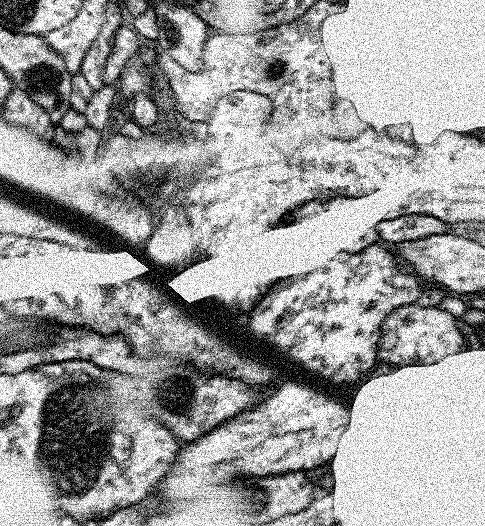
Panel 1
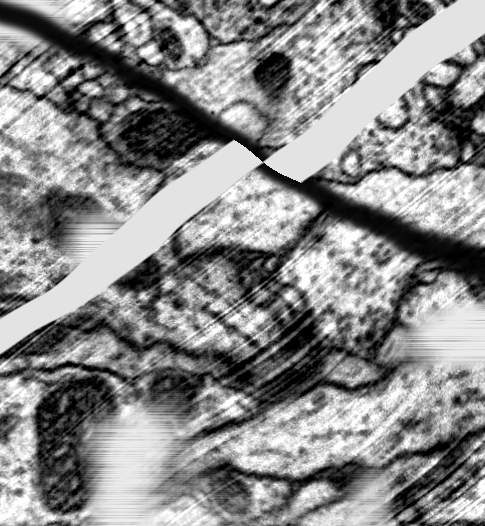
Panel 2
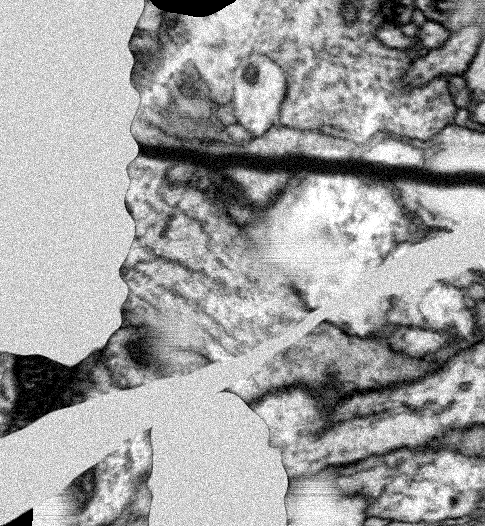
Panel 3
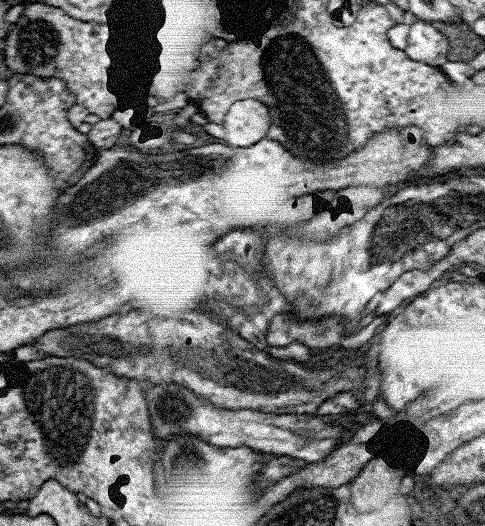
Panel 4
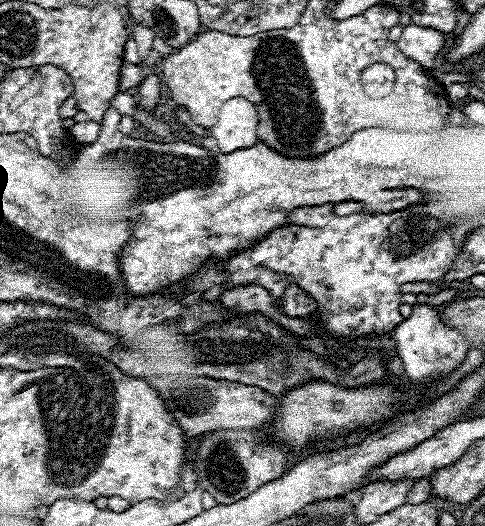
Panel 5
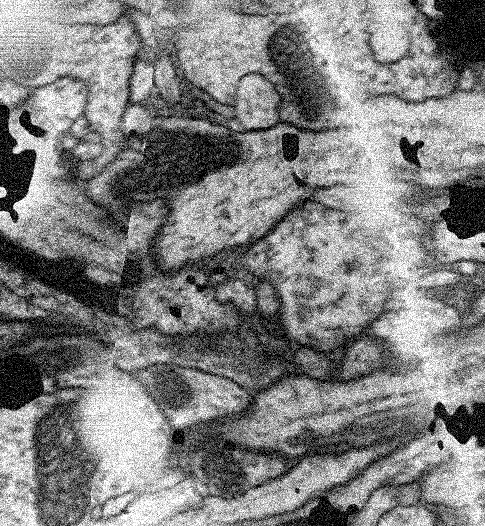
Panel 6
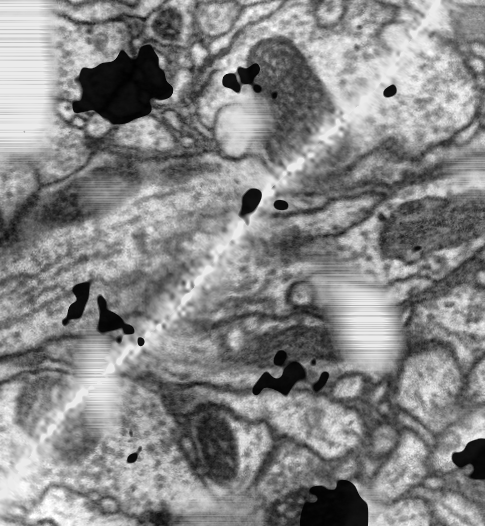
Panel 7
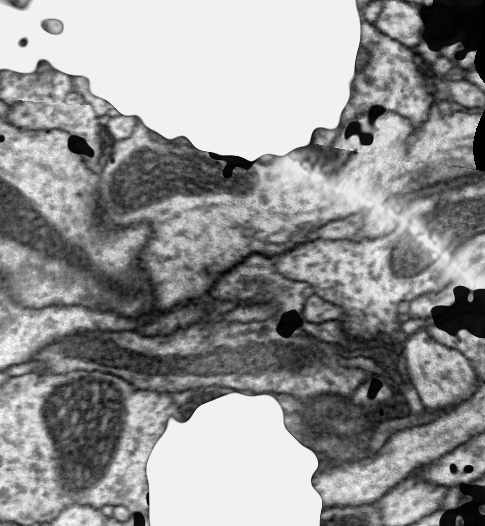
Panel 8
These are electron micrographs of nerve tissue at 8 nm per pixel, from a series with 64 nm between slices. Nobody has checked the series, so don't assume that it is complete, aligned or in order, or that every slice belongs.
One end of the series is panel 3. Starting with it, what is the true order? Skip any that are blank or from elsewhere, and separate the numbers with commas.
3, 1, 2, 6, 5, 8, 4, 7

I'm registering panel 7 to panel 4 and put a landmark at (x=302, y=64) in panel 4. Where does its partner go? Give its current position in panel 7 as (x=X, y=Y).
(x=289, y=70)

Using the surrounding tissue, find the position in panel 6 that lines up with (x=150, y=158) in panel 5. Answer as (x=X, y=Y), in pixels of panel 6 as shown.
(x=171, y=141)

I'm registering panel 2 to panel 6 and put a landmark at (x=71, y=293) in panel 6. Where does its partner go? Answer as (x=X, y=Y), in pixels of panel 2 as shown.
(x=62, y=247)

